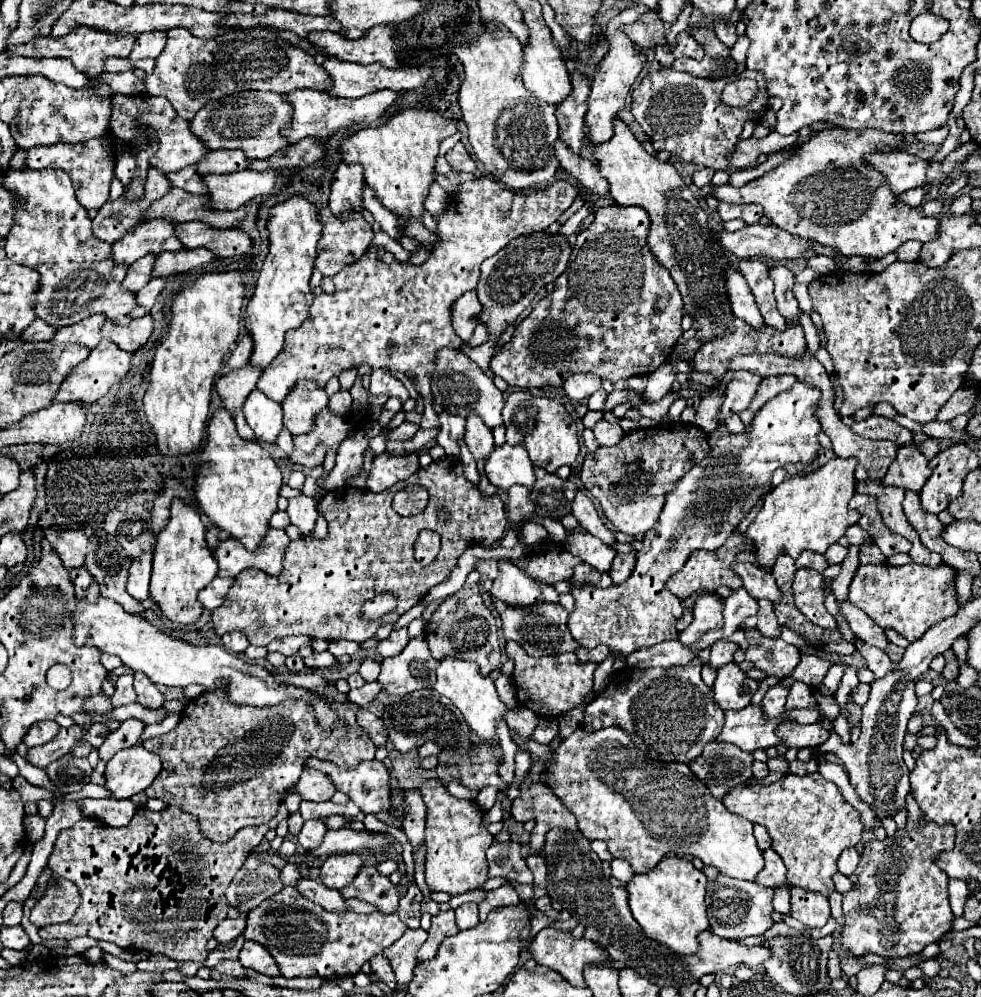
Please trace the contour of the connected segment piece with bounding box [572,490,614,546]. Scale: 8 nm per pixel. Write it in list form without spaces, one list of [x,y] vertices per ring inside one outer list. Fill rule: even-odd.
[[[578,490],[576,498],[574,498],[574,502],[572,502],[572,514],[574,514],[574,518],[578,520],[578,524],[580,524],[586,532],[590,532],[592,536],[604,540],[604,544],[608,544],[608,546],[612,544],[614,534],[602,524],[602,520],[600,520],[600,516],[598,516],[592,500],[588,500],[588,496],[586,496],[584,492],[580,492],[580,490]]]

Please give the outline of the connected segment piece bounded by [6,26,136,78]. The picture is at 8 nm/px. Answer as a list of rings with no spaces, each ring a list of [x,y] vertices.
[[[80,26],[78,30],[72,30],[68,36],[60,38],[60,40],[54,40],[52,36],[38,38],[24,46],[16,46],[16,48],[12,46],[6,52],[14,54],[14,56],[18,54],[18,56],[32,56],[32,58],[70,58],[70,62],[74,62],[74,66],[78,70],[96,78],[96,76],[100,76],[98,72],[102,72],[106,58],[128,58],[130,50],[134,46],[134,40],[136,40],[136,36],[114,36],[114,34],[106,34],[106,32],[98,32],[98,30]]]

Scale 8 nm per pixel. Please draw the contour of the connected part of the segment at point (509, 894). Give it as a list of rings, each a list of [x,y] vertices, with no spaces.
[[[504,884],[496,890],[490,890],[486,892],[486,898],[478,904],[478,914],[480,914],[480,922],[486,920],[486,916],[490,914],[492,908],[498,908],[498,906],[508,906],[508,904],[518,904],[520,898],[516,894],[516,890],[510,886],[510,884]]]

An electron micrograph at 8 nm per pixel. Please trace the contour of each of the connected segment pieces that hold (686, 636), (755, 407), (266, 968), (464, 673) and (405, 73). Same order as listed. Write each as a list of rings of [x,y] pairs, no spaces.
[[[700,594],[694,602],[692,616],[694,616],[692,624],[686,630],[680,632],[680,642],[682,644],[694,644],[708,630],[724,626],[722,600],[716,594]]]
[[[780,374],[780,376],[774,376],[774,378],[762,380],[760,386],[758,386],[758,392],[756,392],[756,396],[754,396],[754,400],[752,400],[750,406],[740,414],[742,422],[744,422],[746,426],[750,426],[754,414],[756,414],[770,398],[774,398],[774,396],[778,396],[780,392],[792,388],[792,386],[796,384],[796,380],[798,380],[798,378],[794,378],[792,374]]]
[[[246,942],[242,952],[240,952],[240,962],[244,968],[252,968],[260,974],[266,974],[266,976],[280,976],[280,970],[274,962],[274,958],[270,956],[270,952],[258,944],[258,942]]]
[[[442,658],[440,666],[436,668],[436,684],[434,690],[442,696],[446,696],[464,716],[464,720],[468,722],[468,726],[472,728],[472,732],[476,732],[476,736],[492,746],[498,746],[496,740],[496,732],[494,732],[494,724],[498,716],[504,716],[504,702],[500,702],[494,682],[490,676],[482,676],[478,670],[476,662],[462,662],[456,658]]]
[[[326,58],[322,62],[322,68],[330,74],[330,80],[332,80],[330,90],[324,90],[324,92],[334,94],[334,96],[344,96],[344,98],[360,98],[360,96],[366,96],[366,94],[372,94],[372,92],[384,90],[384,88],[394,90],[394,92],[406,92],[406,90],[424,86],[424,82],[432,76],[432,68],[428,68],[428,66],[400,66],[400,68],[386,68],[380,64],[362,66],[362,64],[342,62],[336,58]]]

